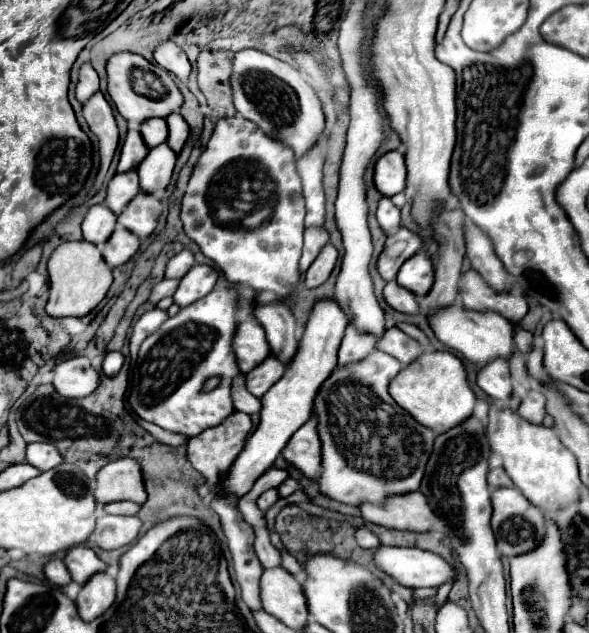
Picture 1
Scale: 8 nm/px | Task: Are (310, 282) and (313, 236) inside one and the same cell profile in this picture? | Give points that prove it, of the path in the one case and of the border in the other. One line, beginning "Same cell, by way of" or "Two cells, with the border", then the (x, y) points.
Two cells, with the border (303, 274), (310, 268), (314, 259), (329, 242)

